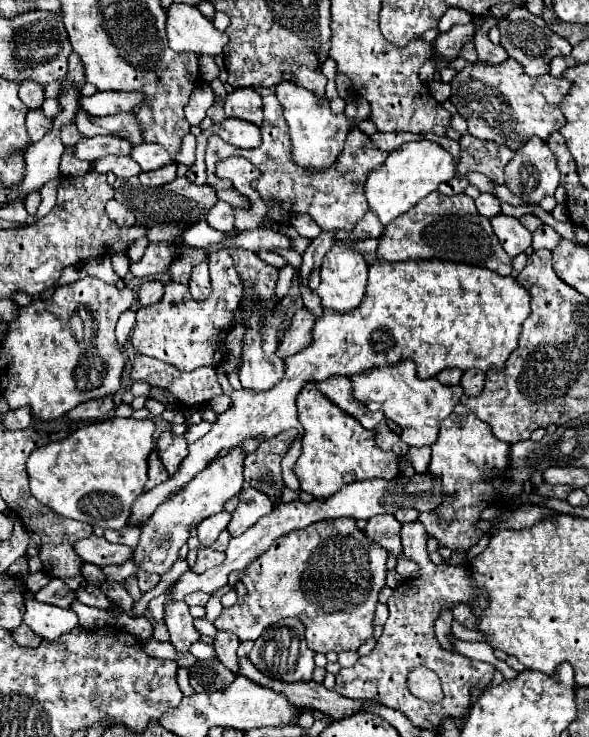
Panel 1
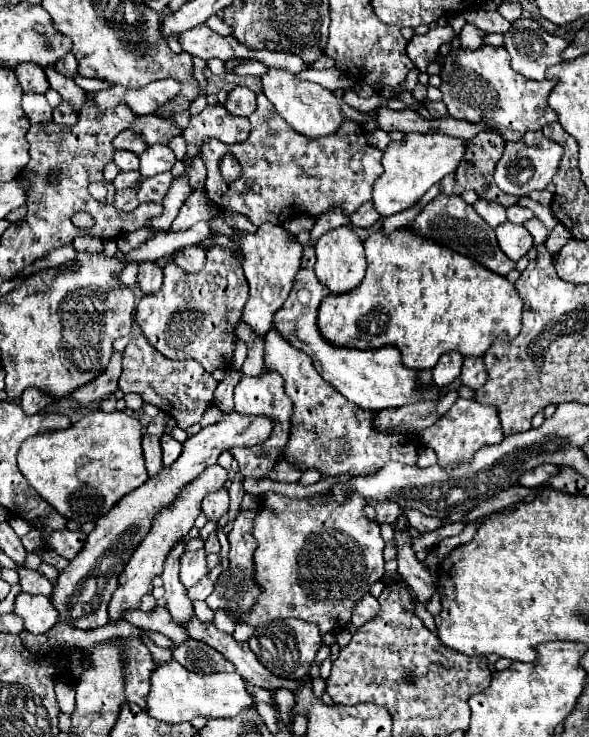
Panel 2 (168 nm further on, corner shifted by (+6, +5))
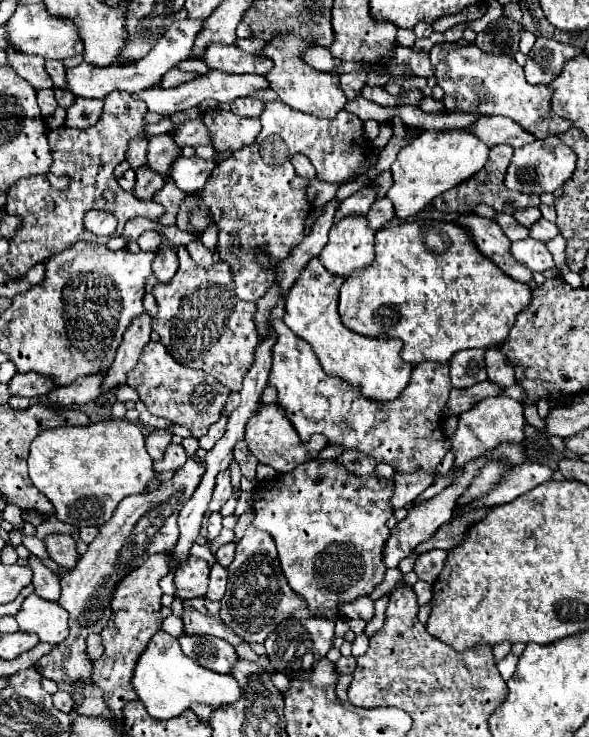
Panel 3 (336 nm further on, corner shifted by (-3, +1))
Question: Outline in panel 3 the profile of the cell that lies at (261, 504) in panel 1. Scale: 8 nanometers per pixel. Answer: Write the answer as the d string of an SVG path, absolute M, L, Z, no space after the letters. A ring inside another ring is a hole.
M248 526L244 538L236 544L234 562L228 566L228 590L220 600L220 618L246 642L264 642L266 636L294 610L306 608L306 602L290 590L278 566L276 546L270 534Z

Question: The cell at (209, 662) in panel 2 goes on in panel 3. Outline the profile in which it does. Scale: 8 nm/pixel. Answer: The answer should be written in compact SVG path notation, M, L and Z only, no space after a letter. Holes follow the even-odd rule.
M182 634L178 640L182 646L182 652L188 658L192 658L198 666L204 666L208 670L226 674L238 660L235 648L225 640L206 638L206 636L186 636L186 634ZM214 642L218 642L218 644L214 644Z

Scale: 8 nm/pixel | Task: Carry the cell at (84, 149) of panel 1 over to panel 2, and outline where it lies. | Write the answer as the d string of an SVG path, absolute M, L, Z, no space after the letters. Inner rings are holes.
M133 130L121 132L121 134L115 138L113 146L119 148L119 150L131 150L131 152L135 152L135 154L143 154L145 148L147 148L145 140L143 140L137 132L133 132Z

